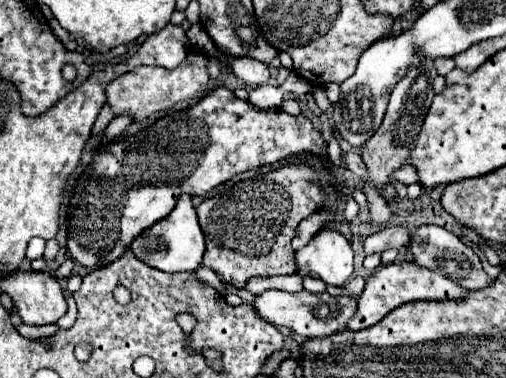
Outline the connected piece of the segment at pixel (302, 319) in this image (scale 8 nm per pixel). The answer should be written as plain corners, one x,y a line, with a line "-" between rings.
266,290
264,294
256,296
256,302
254,302
254,308
260,318
276,326
286,326
304,338
324,338
324,336
332,336
336,332
346,330
346,324
356,314
356,306
358,306
358,298
350,294
330,296
328,292
312,294
306,290
296,294
282,292
282,290

